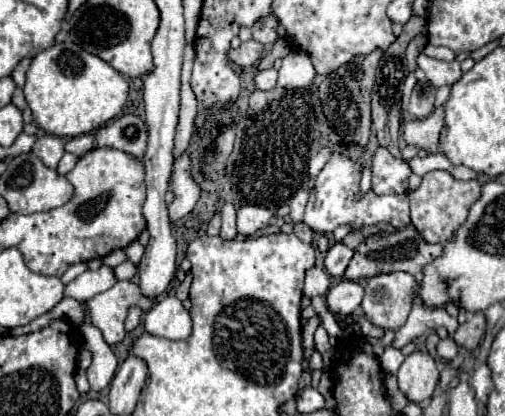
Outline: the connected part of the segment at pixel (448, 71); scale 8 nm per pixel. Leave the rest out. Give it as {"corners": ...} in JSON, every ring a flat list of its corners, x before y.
{"corners":[[419,54,417,64,427,74,427,80,431,82,431,86,435,88,445,86,445,84,455,84,461,78,461,66,457,60,445,62,445,60,437,60,437,58]]}

